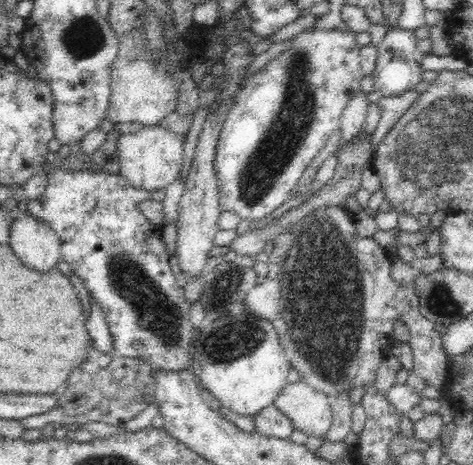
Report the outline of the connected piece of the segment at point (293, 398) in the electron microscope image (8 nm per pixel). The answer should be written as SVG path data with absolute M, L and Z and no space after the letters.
M302 379L285 384L273 400L273 404L293 422L295 429L320 439L332 424L331 403L329 396Z

